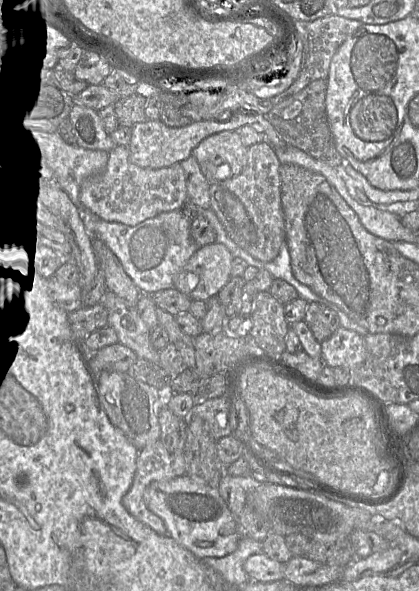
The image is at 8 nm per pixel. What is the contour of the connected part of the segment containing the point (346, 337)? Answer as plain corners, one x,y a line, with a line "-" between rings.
341,326
321,342
321,359
332,368
354,370
365,360
365,353
364,337

